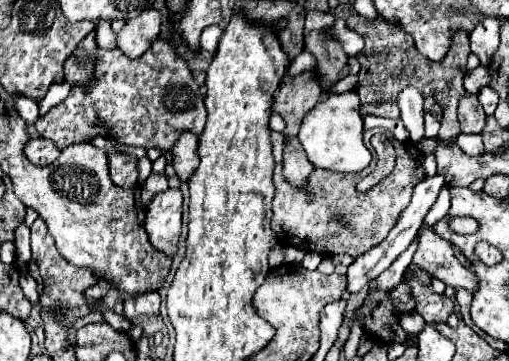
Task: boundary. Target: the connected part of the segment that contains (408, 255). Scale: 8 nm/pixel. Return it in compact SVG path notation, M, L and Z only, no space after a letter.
M417 237L413 240L413 244L399 256L399 260L397 262L393 262L393 266L389 268L389 270L385 270L385 274L381 274L379 278L377 278L377 282L379 282L379 288L381 290L385 290L385 292L389 292L391 288L395 288L397 284L401 284L401 280L403 280L403 274L405 274L405 268L409 268L409 264L411 264L411 258L413 258L414 253L417 250Z

